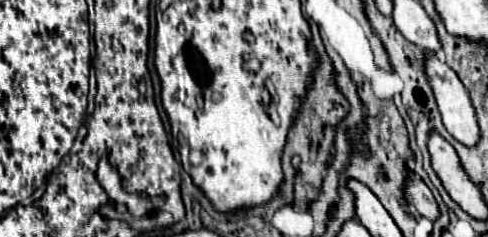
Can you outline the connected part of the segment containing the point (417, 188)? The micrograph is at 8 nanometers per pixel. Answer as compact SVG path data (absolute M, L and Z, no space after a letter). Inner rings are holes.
M410 173L410 179L406 183L406 201L412 213L420 213L428 221L436 221L440 217L440 209L432 191L416 173Z

